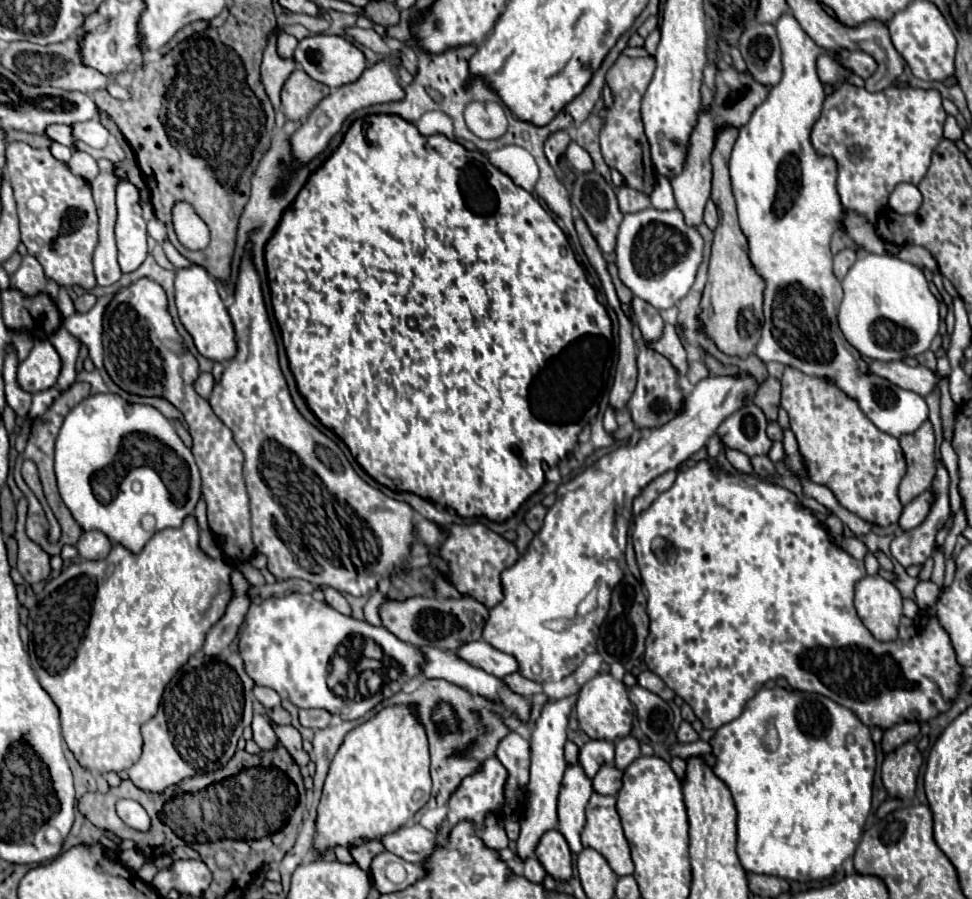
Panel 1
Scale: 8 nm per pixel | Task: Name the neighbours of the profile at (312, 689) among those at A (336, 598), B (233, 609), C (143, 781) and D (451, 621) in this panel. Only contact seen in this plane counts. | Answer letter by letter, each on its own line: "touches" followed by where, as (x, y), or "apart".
A: touches (336, 609)
B: touches (243, 619)
C: touches (244, 669)
D: touches (398, 637)

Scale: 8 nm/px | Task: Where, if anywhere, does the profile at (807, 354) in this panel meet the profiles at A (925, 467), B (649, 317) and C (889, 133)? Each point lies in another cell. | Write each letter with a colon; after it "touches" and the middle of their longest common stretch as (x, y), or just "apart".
A: touches (913, 431)
B: apart
C: touches (826, 155)

